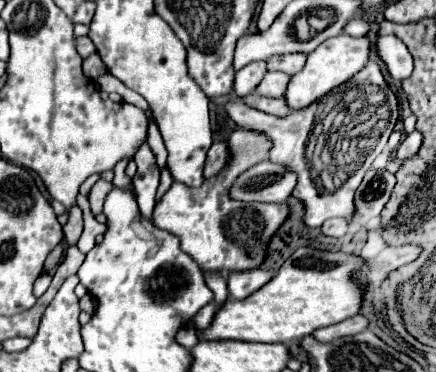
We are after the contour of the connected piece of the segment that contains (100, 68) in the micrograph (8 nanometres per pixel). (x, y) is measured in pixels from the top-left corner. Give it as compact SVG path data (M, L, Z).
M96 52L94 54L90 54L86 60L84 60L84 64L82 64L82 68L84 68L84 74L88 76L88 78L98 78L98 76L102 76L104 72L106 72L106 68L104 68L104 64L102 64L102 60L100 60L100 56L96 56Z

